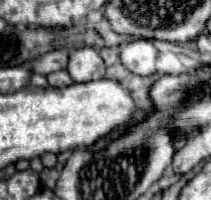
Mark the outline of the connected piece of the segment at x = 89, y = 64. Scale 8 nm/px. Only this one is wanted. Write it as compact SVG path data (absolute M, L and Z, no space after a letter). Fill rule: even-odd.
M81 47L69 53L67 71L75 83L95 81L105 77L105 63L93 47Z

